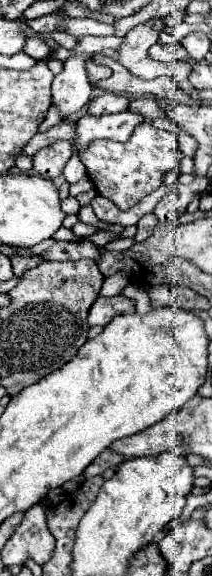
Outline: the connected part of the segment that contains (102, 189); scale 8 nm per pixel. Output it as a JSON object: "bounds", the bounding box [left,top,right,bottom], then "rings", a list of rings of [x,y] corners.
{"bounds":[79,122,181,210],"rings":[[[143,122],[135,128],[133,136],[127,142],[95,140],[89,144],[89,148],[85,148],[85,152],[79,152],[79,160],[87,168],[87,176],[95,184],[97,194],[109,198],[117,208],[129,210],[141,198],[161,186],[163,174],[179,164],[181,150],[173,134]]]}

